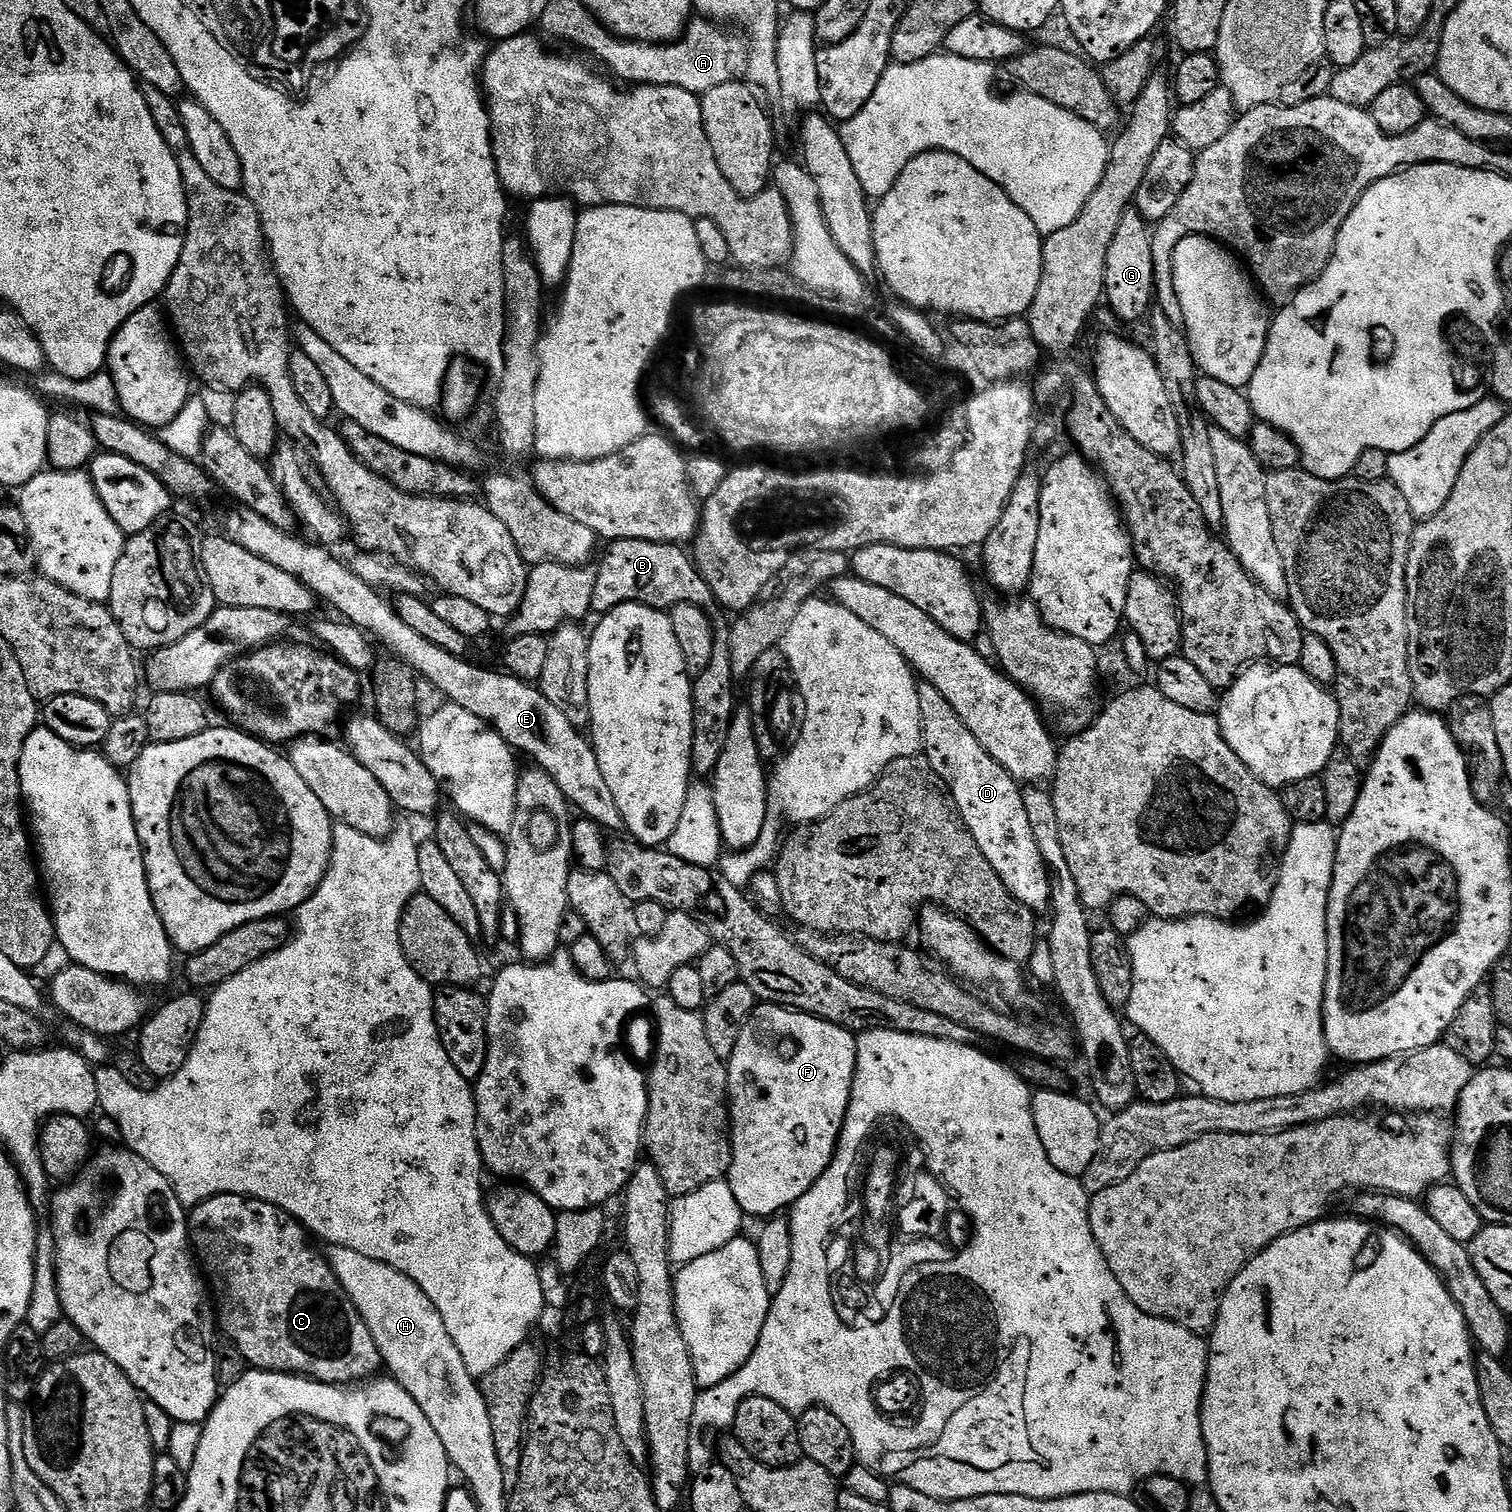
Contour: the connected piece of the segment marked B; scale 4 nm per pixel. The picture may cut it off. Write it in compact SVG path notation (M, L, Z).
M614 540L607 548L608 553L601 558L596 568L593 613L607 614L623 604L645 604L661 610L670 610L676 604L693 604L701 608L712 622L712 657L706 670L702 670L702 674L692 681L692 771L700 778L711 777L718 766L722 750L725 749L732 716L738 707L738 679L730 660L729 617L725 609L716 603L706 578L702 578L700 569L696 566L695 559L689 553L687 556L681 545Z

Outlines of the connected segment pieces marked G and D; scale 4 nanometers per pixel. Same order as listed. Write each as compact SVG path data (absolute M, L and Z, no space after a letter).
M1130 210L1122 214L1122 222L1118 222L1118 230L1110 241L1110 250L1106 250L1103 299L1106 308L1108 304L1118 319L1143 321L1154 307L1155 294L1152 228L1140 212Z
M918 683L918 710L922 710L922 738L924 739L922 755L928 759L930 766L934 766L934 770L938 770L942 782L946 782L970 834L974 834L974 842L978 842L978 850L986 854L986 862L994 866L994 874L1002 878L1006 890L1010 890L1010 894L1018 902L1022 902L1022 906L1026 906L1031 912L1037 914L1047 913L1052 903L1052 874L1034 842L1034 830L1030 826L1030 817L1026 814L1026 806L1022 806L1021 785L1006 769L998 766L994 758L990 758L990 754L978 742L978 738L970 734L966 722L958 718L954 706L946 702L938 686Z

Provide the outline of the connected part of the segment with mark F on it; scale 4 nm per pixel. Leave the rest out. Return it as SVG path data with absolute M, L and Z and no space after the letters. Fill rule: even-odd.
M761 1003L726 1063L732 1134L732 1165L726 1179L741 1213L772 1218L811 1192L834 1158L856 1073L856 1036L817 1016Z

